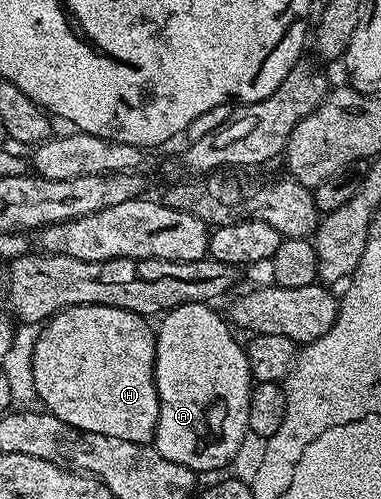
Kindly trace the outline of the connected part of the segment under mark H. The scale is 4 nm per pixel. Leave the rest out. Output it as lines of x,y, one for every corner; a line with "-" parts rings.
81,305
80,307
64,307
55,312
50,319
42,324
39,336
35,339
35,352
31,355
31,383
35,386
35,395
40,399
42,406
61,421
73,425
89,433
105,433
105,437
117,437
121,441
150,444
155,438
157,417
159,416
159,398
155,384
155,336
153,327
147,324
148,320
137,313
129,313
125,309
117,309
109,305

